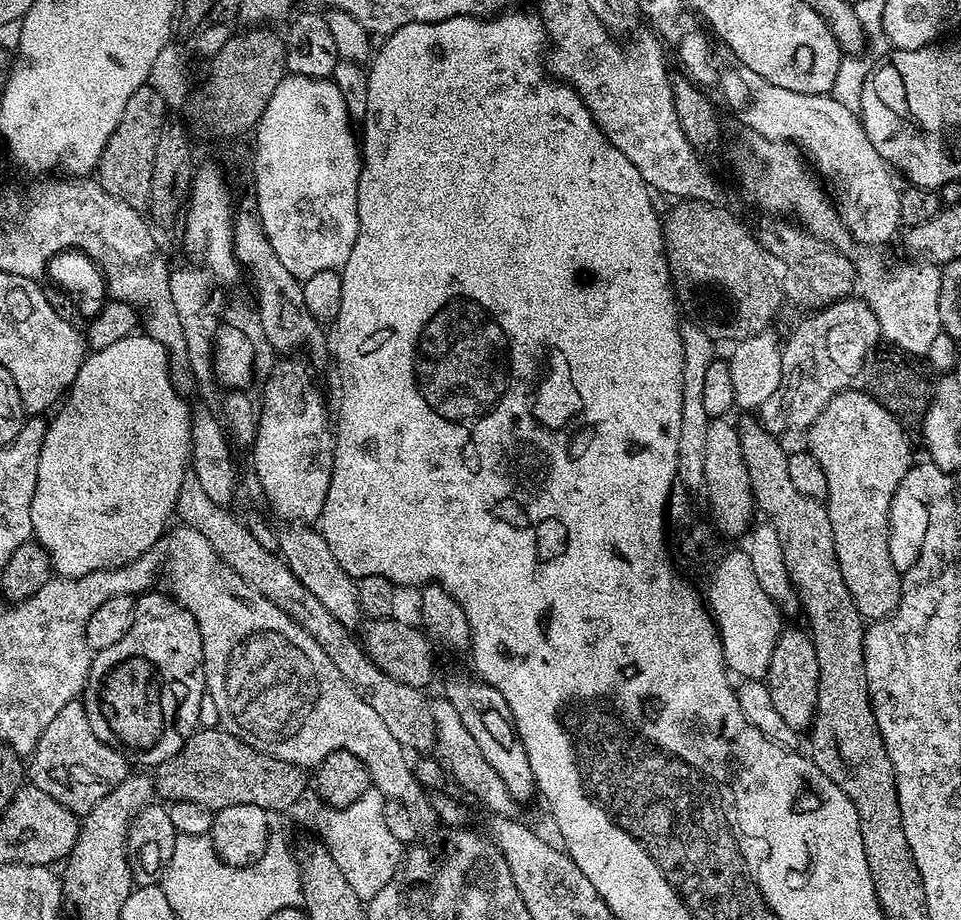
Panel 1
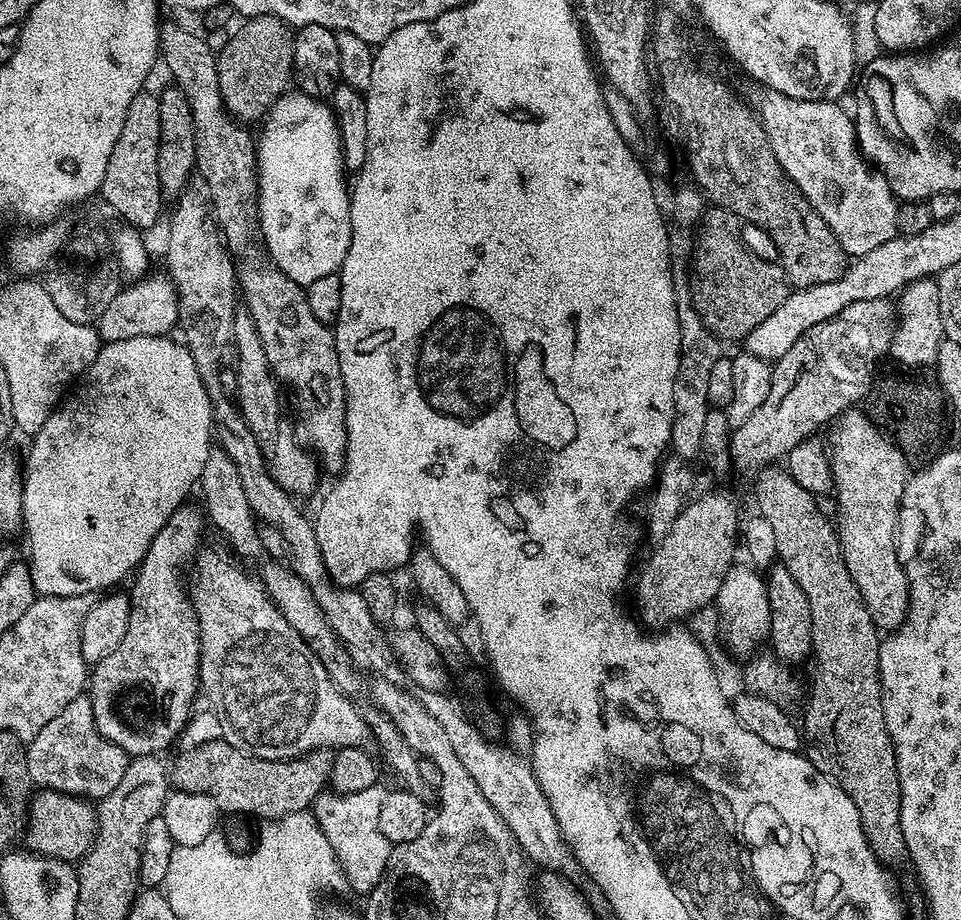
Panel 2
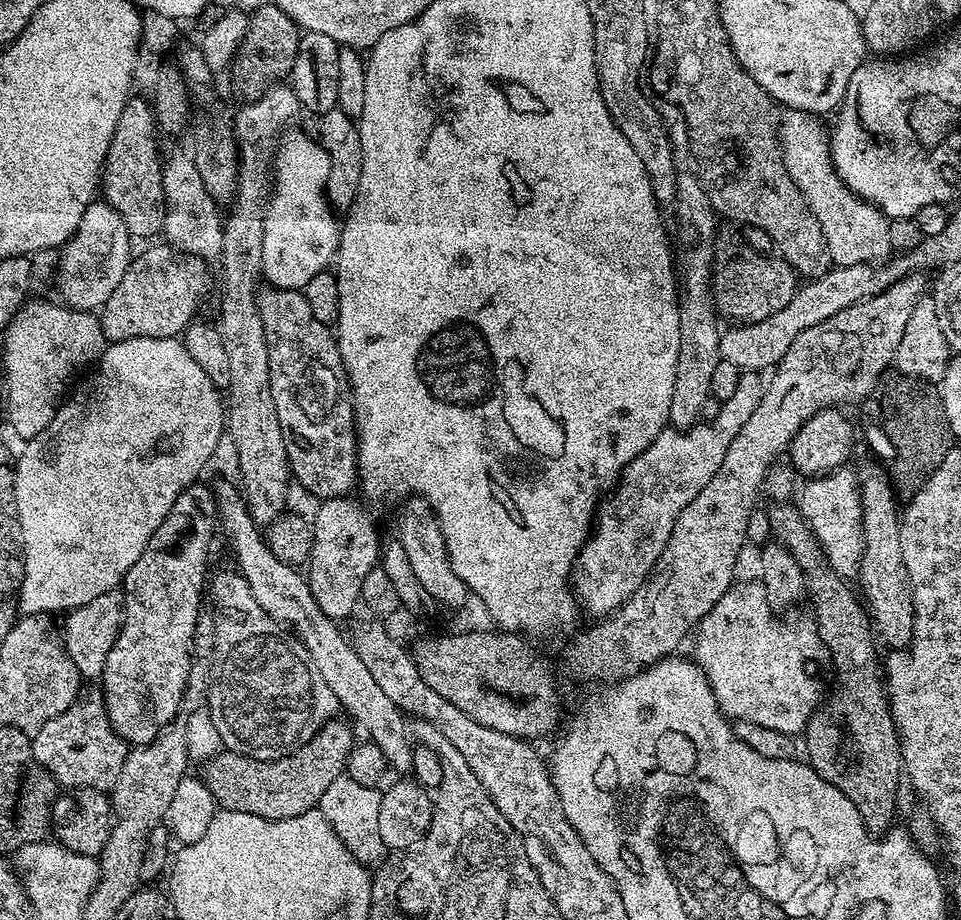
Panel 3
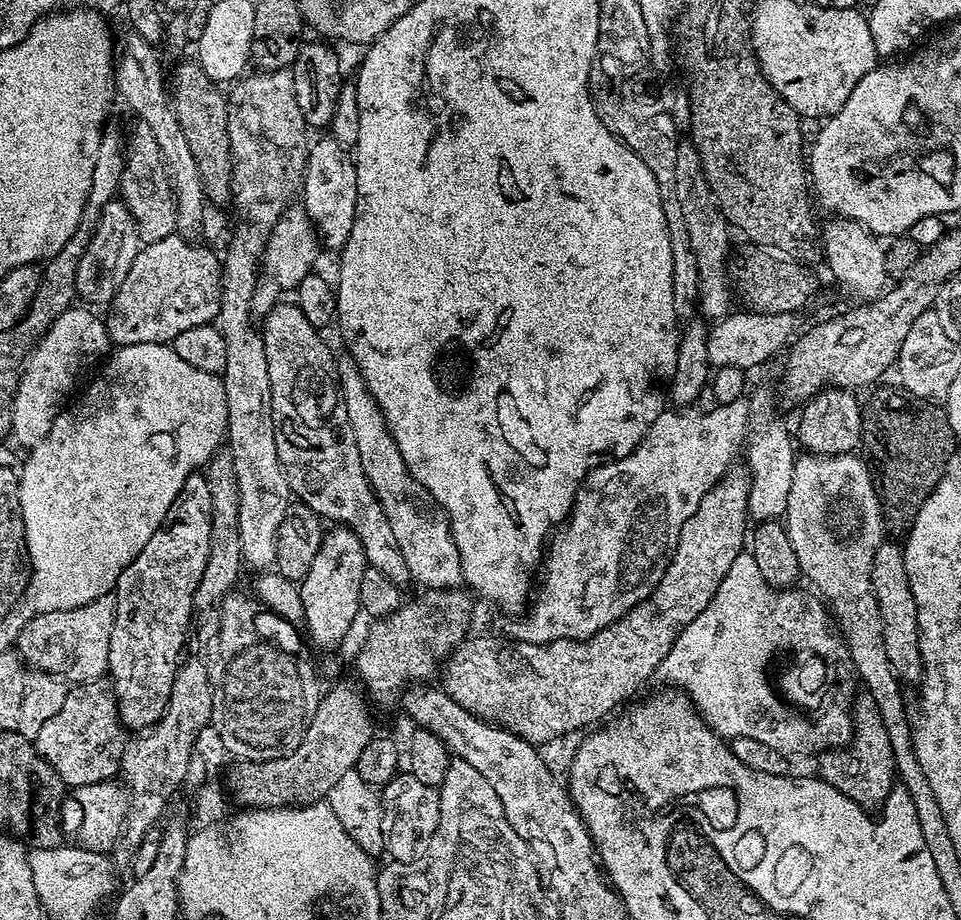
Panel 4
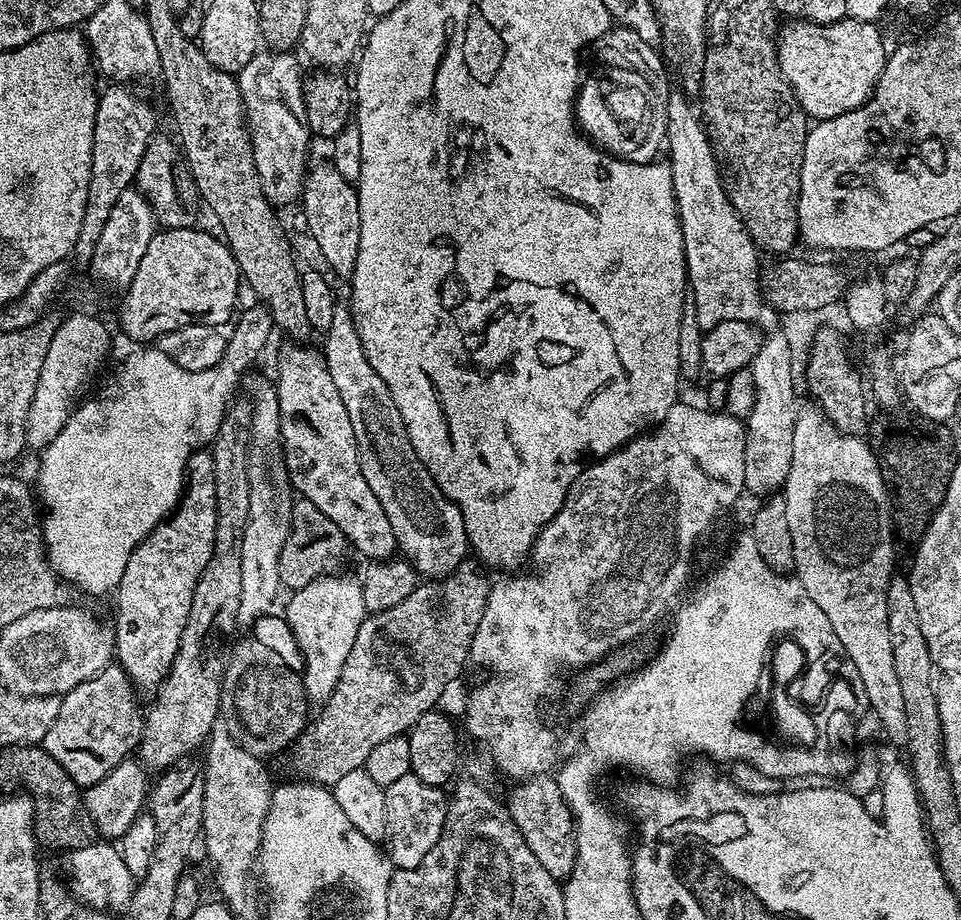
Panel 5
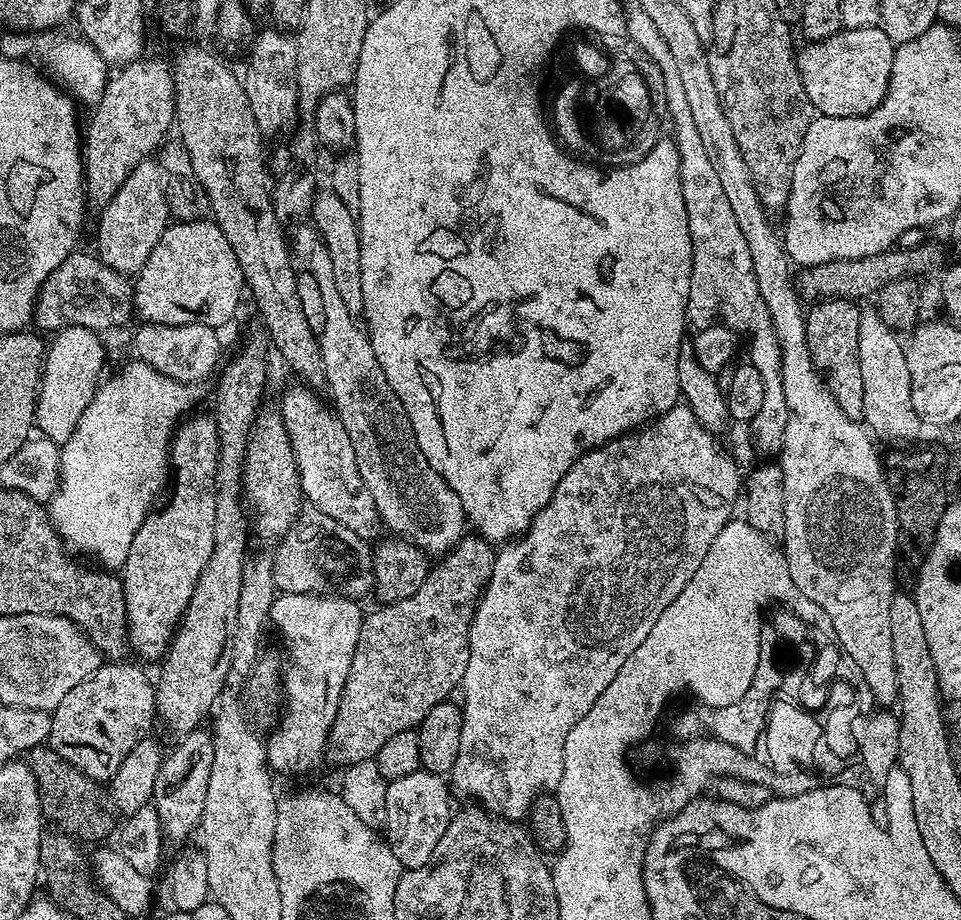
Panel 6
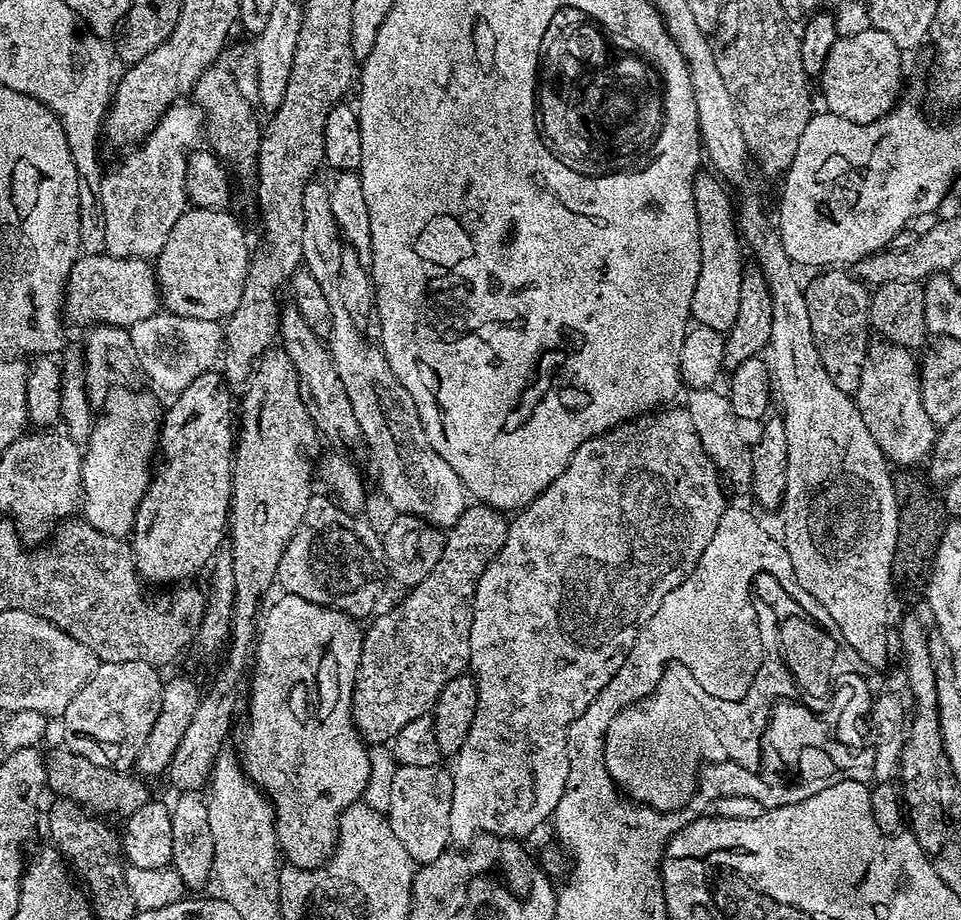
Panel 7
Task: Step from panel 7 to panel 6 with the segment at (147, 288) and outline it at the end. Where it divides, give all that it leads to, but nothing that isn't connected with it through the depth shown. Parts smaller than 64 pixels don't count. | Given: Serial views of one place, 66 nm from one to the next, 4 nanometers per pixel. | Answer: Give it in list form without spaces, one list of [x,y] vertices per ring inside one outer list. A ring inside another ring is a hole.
[[[91,251],[71,252],[50,274],[50,278],[40,288],[40,297],[34,309],[34,324],[37,329],[86,327],[99,334],[107,328],[120,328],[128,319],[133,319],[133,285],[123,272],[114,270],[101,262],[100,257]],[[89,252],[89,253],[88,253]]]

